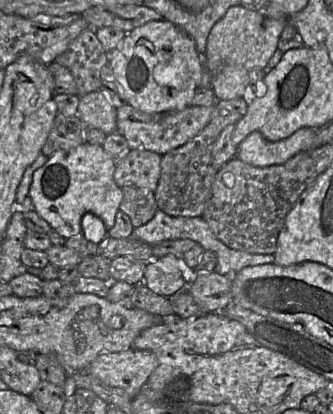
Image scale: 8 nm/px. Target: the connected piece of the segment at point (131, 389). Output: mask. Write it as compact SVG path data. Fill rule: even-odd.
M132 347L125 351L99 355L85 372L104 384L122 388L130 397L135 397L157 365L158 359L153 352Z

